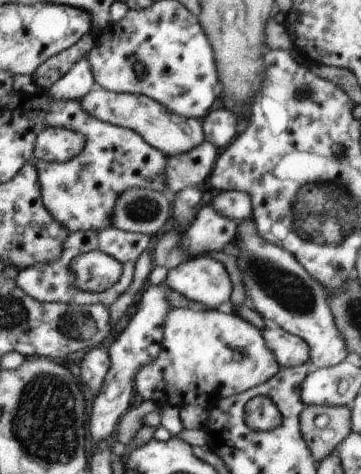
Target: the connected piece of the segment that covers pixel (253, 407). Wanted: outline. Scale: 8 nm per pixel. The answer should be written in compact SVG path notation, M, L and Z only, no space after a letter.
M257 396L245 406L246 424L256 432L270 432L277 429L284 419L281 410L267 396Z

